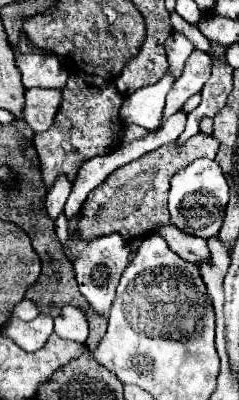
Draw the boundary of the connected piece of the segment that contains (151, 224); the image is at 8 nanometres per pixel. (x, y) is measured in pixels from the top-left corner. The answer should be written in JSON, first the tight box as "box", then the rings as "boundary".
{"box":[75,133,219,241],"boundary":[[[197,133],[181,147],[163,145],[157,151],[151,151],[141,159],[119,167],[87,195],[81,209],[81,219],[75,229],[75,237],[81,241],[93,241],[95,237],[103,237],[107,233],[119,233],[121,237],[125,237],[125,241],[133,241],[155,233],[161,225],[169,225],[171,221],[167,211],[167,193],[171,177],[199,157],[215,157],[217,149],[219,141],[215,137]]]}

